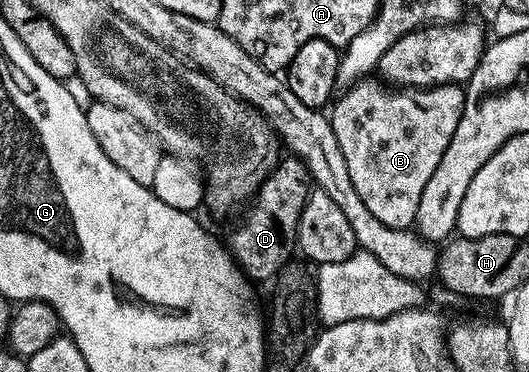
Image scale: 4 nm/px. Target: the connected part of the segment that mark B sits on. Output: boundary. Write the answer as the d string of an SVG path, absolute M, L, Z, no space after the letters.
M365 77L353 83L342 99L332 104L333 132L339 141L339 149L343 149L351 185L355 185L355 193L363 197L363 205L367 205L383 225L409 229L414 226L423 188L431 181L431 173L435 173L435 165L439 165L455 133L455 125L459 125L461 110L465 108L465 92L456 83L424 89L390 89L384 82L372 83L371 80Z

